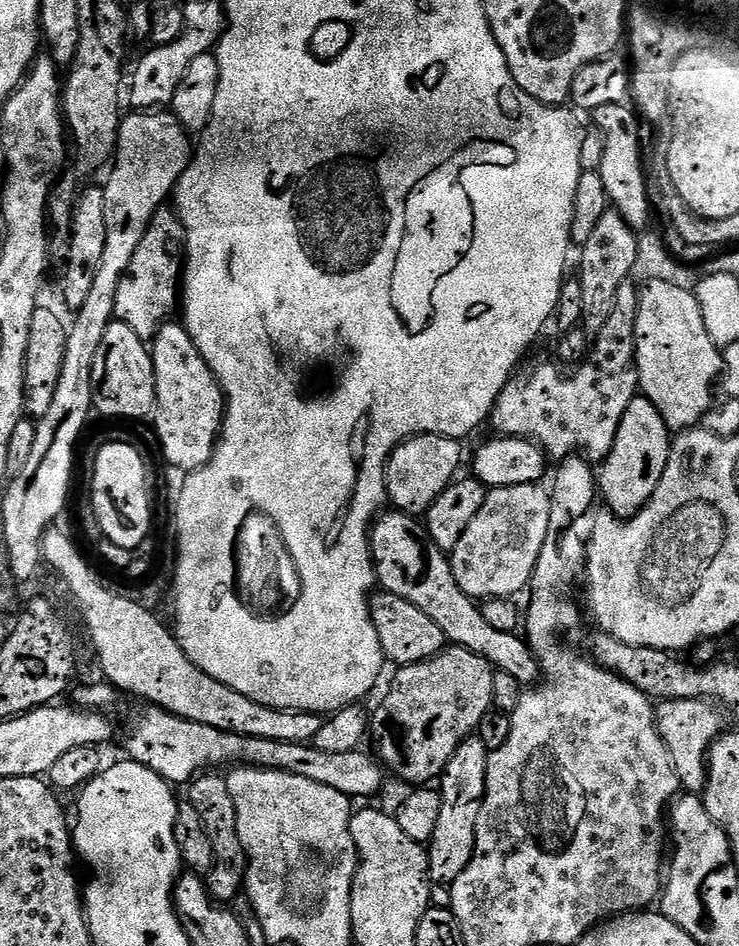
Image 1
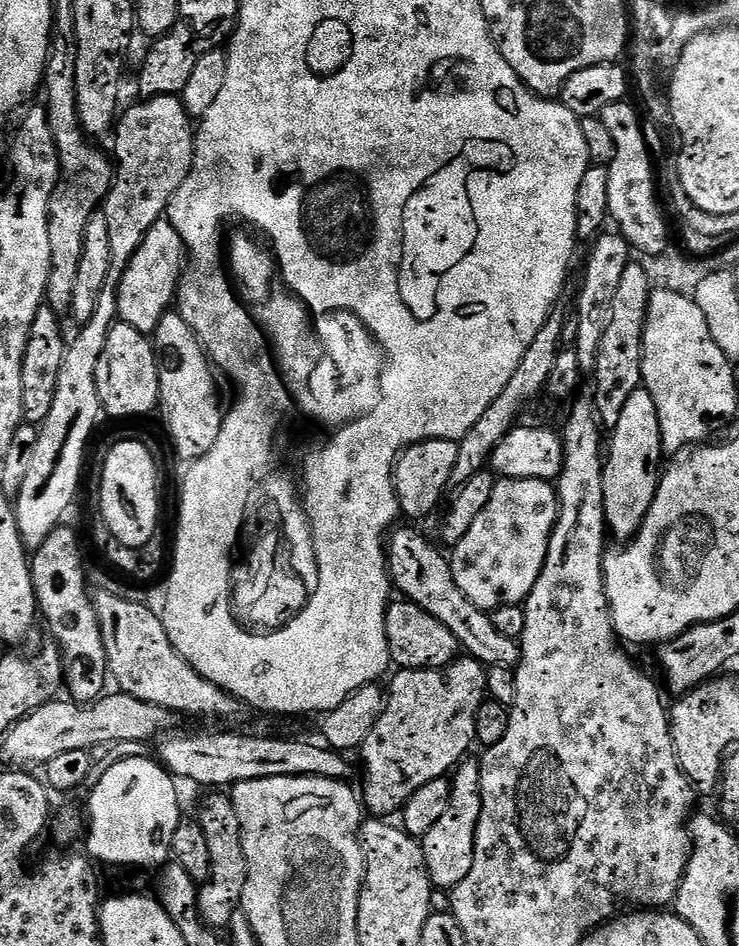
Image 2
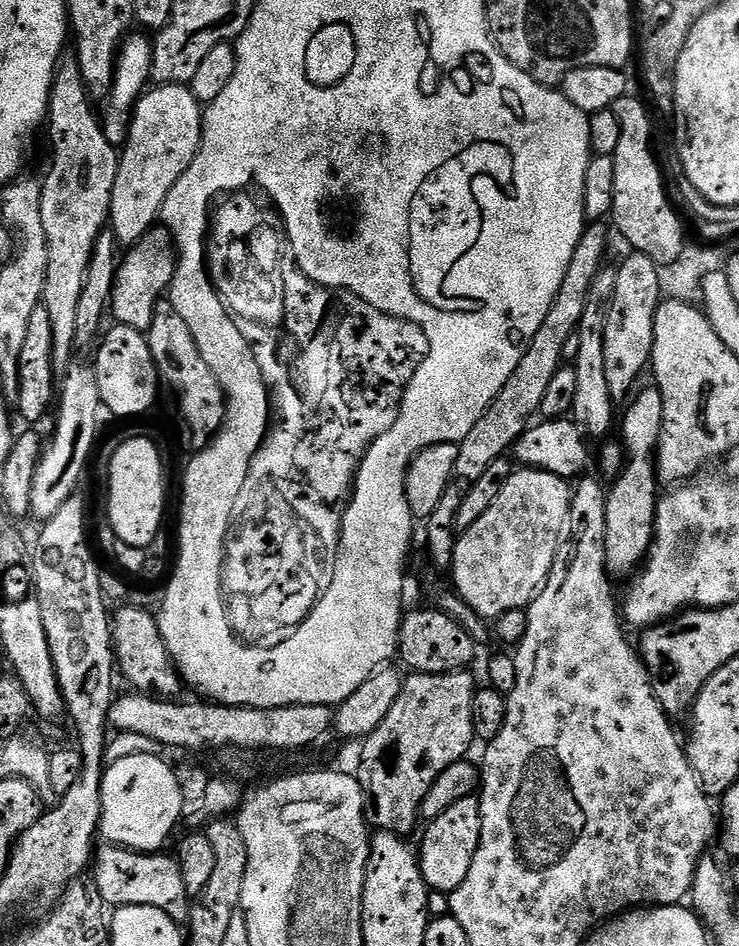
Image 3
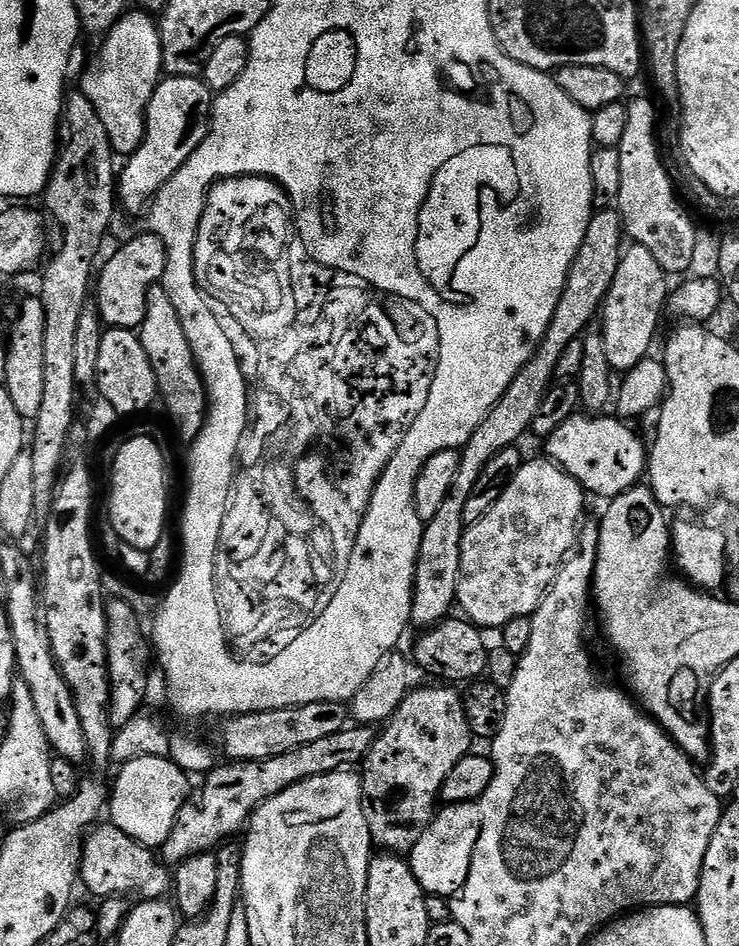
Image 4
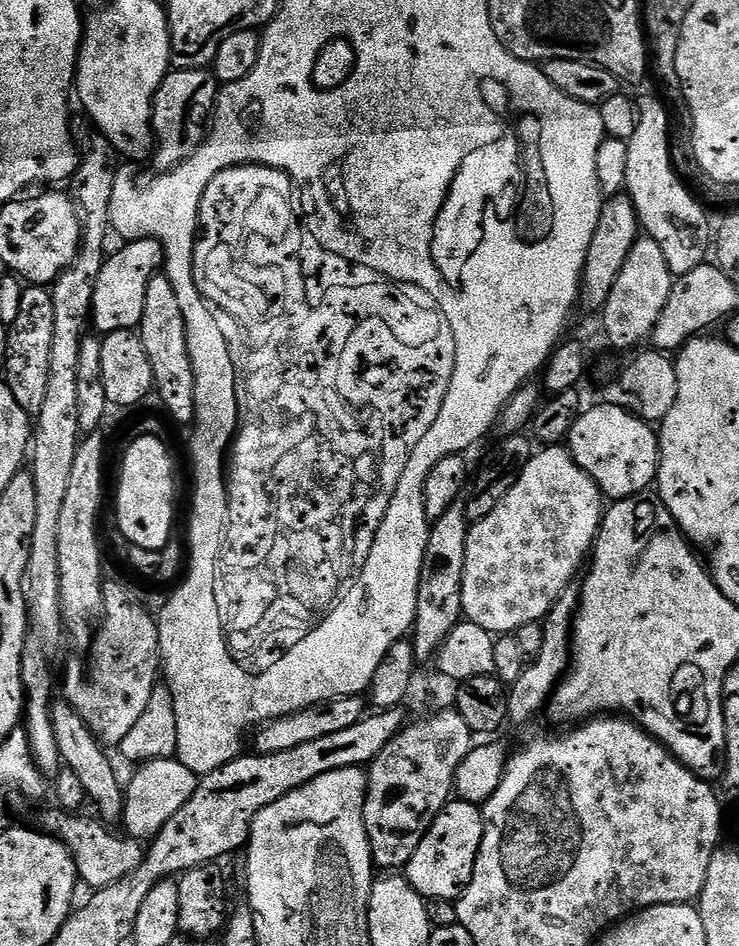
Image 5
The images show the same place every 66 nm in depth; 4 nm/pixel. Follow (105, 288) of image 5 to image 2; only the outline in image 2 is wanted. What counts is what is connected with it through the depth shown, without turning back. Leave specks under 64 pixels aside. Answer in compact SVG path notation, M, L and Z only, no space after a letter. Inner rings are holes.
M166 218L154 222L142 246L138 246L134 258L130 258L126 270L120 276L120 284L116 288L119 323L134 326L134 330L145 334L155 333L160 319L173 307L185 263L186 249L178 230L174 230Z

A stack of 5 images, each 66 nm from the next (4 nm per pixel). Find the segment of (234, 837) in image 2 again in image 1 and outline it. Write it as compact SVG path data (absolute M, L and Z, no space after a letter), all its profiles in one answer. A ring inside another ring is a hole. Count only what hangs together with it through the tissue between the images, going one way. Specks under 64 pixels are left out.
M201 774L187 785L187 803L202 814L202 822L206 825L206 835L214 845L214 866L207 873L208 892L218 901L232 902L236 895L243 893L248 879L248 855L242 846L242 838L238 838L238 814L234 814L234 798L230 794L230 786L223 775Z

